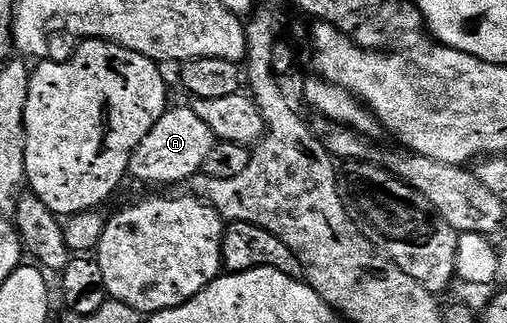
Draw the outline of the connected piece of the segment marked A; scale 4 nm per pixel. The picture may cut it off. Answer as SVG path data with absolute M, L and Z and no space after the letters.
M170 107L149 131L147 138L143 138L143 142L139 142L133 151L133 157L129 159L128 175L137 180L146 180L149 184L177 184L180 180L188 182L200 173L213 143L213 132L207 122L203 122L203 118L193 112L192 107Z

